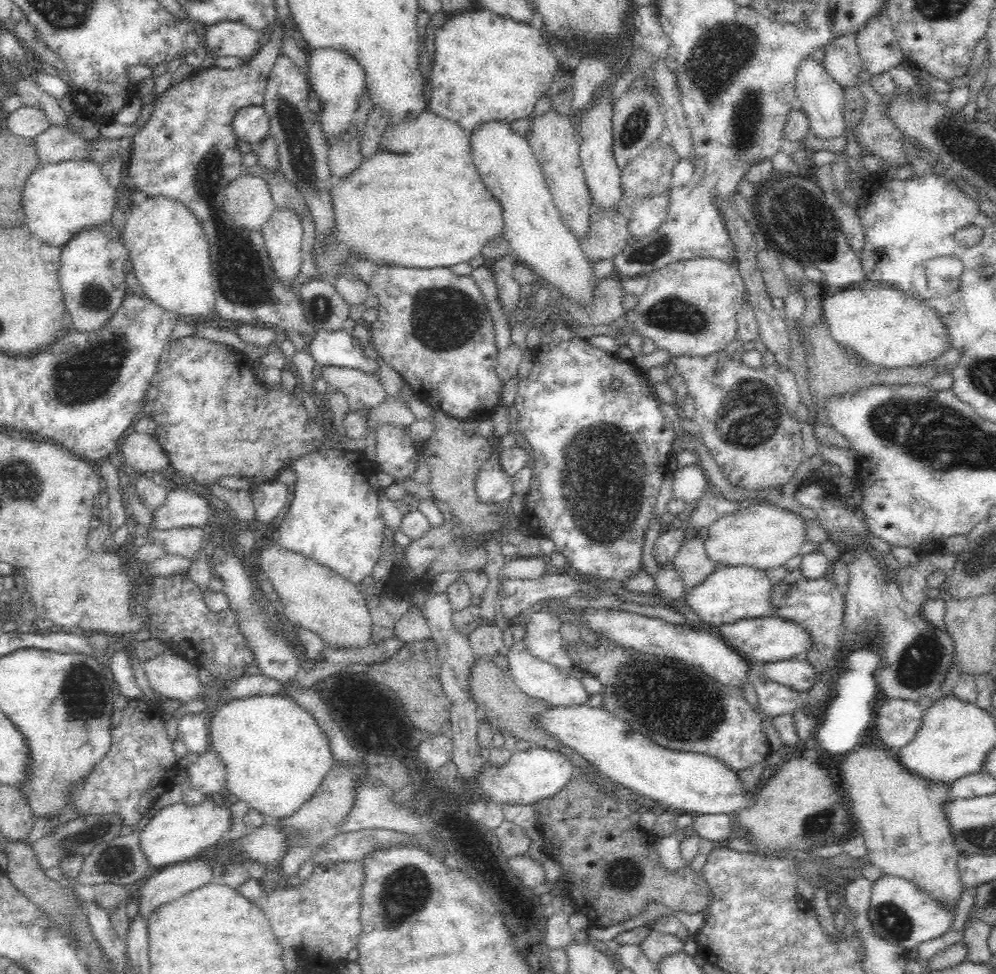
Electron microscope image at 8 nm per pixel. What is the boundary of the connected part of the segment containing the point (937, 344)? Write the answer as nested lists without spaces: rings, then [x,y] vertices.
[[[866,280],[862,285],[837,294],[823,293],[823,317],[829,325],[833,338],[852,353],[860,355],[867,364],[880,365],[886,368],[914,367],[930,360],[940,358],[952,348],[948,328],[936,309],[927,301],[912,298],[894,287],[879,285]]]

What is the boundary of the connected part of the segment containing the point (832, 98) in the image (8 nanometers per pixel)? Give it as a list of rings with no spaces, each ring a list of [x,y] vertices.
[[[813,54],[806,56],[798,65],[795,76],[795,95],[797,96],[796,103],[808,116],[809,131],[814,136],[828,140],[844,135],[844,89],[826,72],[823,63],[814,60]]]

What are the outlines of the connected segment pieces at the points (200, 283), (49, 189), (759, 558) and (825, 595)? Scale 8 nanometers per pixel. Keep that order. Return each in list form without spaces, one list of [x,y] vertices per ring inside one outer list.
[[[136,192],[134,206],[126,216],[122,233],[123,244],[129,251],[132,271],[145,294],[168,311],[174,311],[189,322],[200,322],[215,311],[214,290],[211,284],[211,258],[206,231],[196,213],[187,204],[171,196],[150,196]]]
[[[66,160],[36,168],[26,180],[22,204],[34,236],[49,245],[64,247],[79,233],[111,222],[116,193],[117,189],[104,178],[96,161]]]
[[[773,504],[745,506],[715,520],[705,530],[708,557],[720,565],[745,564],[764,569],[784,565],[807,542],[806,520]]]
[[[800,569],[787,571],[782,580],[779,580],[776,585],[773,585],[773,592],[771,594],[771,601],[774,608],[774,614],[782,616],[786,619],[790,619],[800,625],[806,627],[812,635],[812,646],[811,652],[808,652],[806,660],[810,661],[818,671],[823,672],[826,666],[830,662],[834,662],[840,654],[840,648],[843,643],[842,636],[844,636],[844,612],[845,612],[845,597],[842,596],[842,592],[836,588],[837,583],[834,580],[827,580],[825,577],[817,579],[809,579],[800,574]]]

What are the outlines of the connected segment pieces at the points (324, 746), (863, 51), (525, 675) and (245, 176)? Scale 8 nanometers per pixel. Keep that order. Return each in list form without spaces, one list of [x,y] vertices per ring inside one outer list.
[[[272,694],[272,695],[260,695],[251,696],[244,699],[232,698],[227,701],[220,710],[215,710],[212,717],[211,725],[209,727],[209,737],[211,740],[211,749],[216,750],[220,757],[224,760],[227,767],[227,776],[225,788],[227,788],[238,800],[246,802],[250,809],[260,812],[262,815],[274,816],[278,819],[286,819],[287,817],[296,815],[305,803],[313,800],[320,785],[324,781],[324,778],[329,774],[329,771],[336,764],[334,759],[330,742],[327,735],[320,728],[320,725],[316,723],[315,716],[312,715],[308,709],[302,707],[302,705],[296,703],[294,699],[285,696],[284,694]]]
[[[884,12],[860,28],[855,35],[855,43],[863,69],[868,74],[879,75],[905,63],[902,49],[895,38],[891,20]]]
[[[523,641],[514,642],[506,656],[508,675],[514,679],[516,686],[528,696],[546,701],[553,707],[574,708],[588,704],[590,694],[584,689],[580,679],[574,678],[566,670],[536,660],[524,650]]]
[[[244,171],[225,188],[223,207],[236,224],[260,231],[276,206],[266,180]]]

